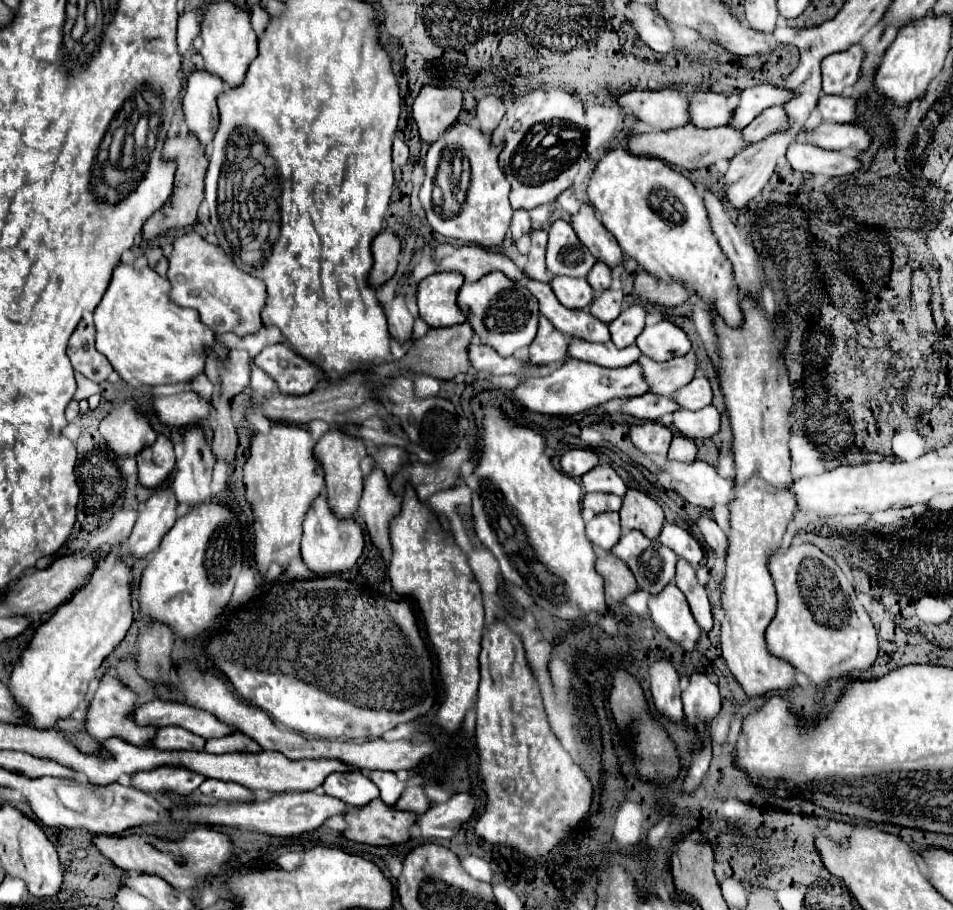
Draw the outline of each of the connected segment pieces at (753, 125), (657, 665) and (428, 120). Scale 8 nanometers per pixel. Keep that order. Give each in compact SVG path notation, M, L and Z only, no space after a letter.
M769 107L767 111L763 111L755 121L751 121L745 129L743 129L743 137L749 143L761 141L767 135L773 135L781 129L789 127L789 117L787 111L783 107Z
M657 659L649 667L649 677L651 677L651 695L657 711L667 715L671 721L683 719L679 675L675 667L667 659Z
M423 87L413 103L413 117L425 143L437 141L455 123L463 107L463 91L451 87Z

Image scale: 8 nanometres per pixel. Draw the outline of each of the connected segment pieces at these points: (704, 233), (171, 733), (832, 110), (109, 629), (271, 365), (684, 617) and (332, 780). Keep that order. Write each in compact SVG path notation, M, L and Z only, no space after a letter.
M615 147L597 163L587 187L587 195L601 223L613 233L627 257L635 259L645 271L653 273L657 279L677 279L691 287L697 295L701 295L707 309L715 305L715 311L725 319L729 327L737 327L743 323L743 311L737 297L739 289L733 279L733 267L723 255L717 237L711 231L701 191L687 177L671 169L661 159L651 159L643 155L637 157L623 147Z
M159 727L157 737L153 741L153 747L161 751L203 751L205 739L199 735L193 735L191 731L183 727Z
M821 95L819 111L827 123L855 123L857 121L857 101L843 95Z
M117 553L113 557L111 571L103 569L103 561L97 563L97 569L91 571L89 583L71 595L67 603L61 603L53 617L35 631L9 679L9 691L27 711L35 729L45 729L57 719L71 717L83 701L89 681L95 679L103 659L119 647L133 623L131 591L131 563L123 559L123 553Z
M283 343L265 347L257 355L255 363L267 375L271 375L277 381L281 393L287 395L305 395L317 383L327 381L327 375L323 375L319 367L311 367L307 359L299 359L299 355L295 355L295 351Z
M675 583L649 599L649 611L657 629L661 629L675 643L695 643L701 637L701 627L695 623L683 593L679 593Z
M361 771L331 773L325 779L323 789L327 795L337 797L351 807L363 807L379 797L379 789L375 787L375 783L371 783L371 779Z

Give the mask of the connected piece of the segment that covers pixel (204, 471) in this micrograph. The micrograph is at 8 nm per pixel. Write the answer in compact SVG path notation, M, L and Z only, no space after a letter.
M193 425L183 435L185 453L175 465L173 491L177 501L197 505L209 501L211 495L211 471L215 455L205 441L205 433L199 425Z

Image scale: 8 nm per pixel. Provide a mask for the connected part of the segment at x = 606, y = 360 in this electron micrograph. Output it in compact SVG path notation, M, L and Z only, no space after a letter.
M573 339L569 345L569 355L579 361L587 363L597 363L599 367L609 367L609 369L619 369L633 365L641 351L637 345L629 345L625 349L617 349L611 341L607 343L587 343L583 339Z

